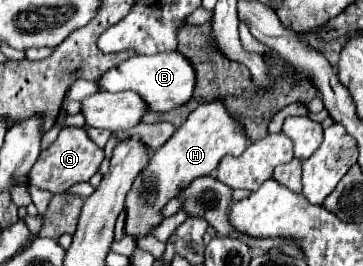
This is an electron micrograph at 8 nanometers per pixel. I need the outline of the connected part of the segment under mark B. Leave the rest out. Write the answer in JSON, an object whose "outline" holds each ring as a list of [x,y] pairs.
{"outline":[[[161,52],[153,56],[131,56],[129,60],[121,62],[119,66],[99,76],[97,86],[99,90],[107,92],[133,90],[143,98],[143,102],[151,112],[169,112],[177,106],[183,106],[191,98],[195,86],[195,74],[191,70],[191,64],[179,52]]]}

